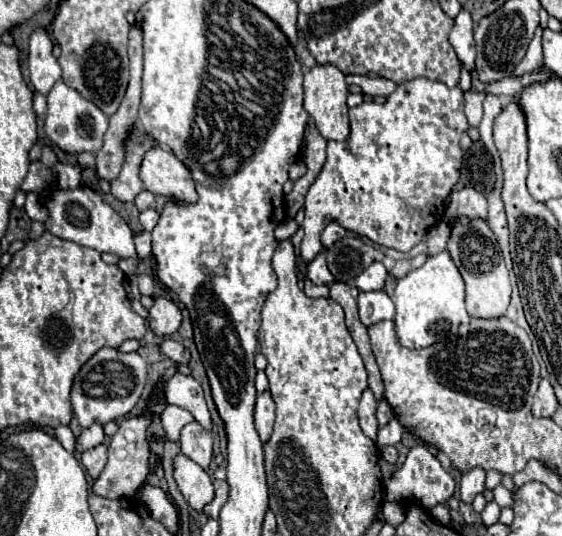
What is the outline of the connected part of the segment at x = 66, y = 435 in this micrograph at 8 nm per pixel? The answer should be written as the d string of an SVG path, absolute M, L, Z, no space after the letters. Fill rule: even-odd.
M55 429L55 437L67 451L75 451L75 435L71 429Z

